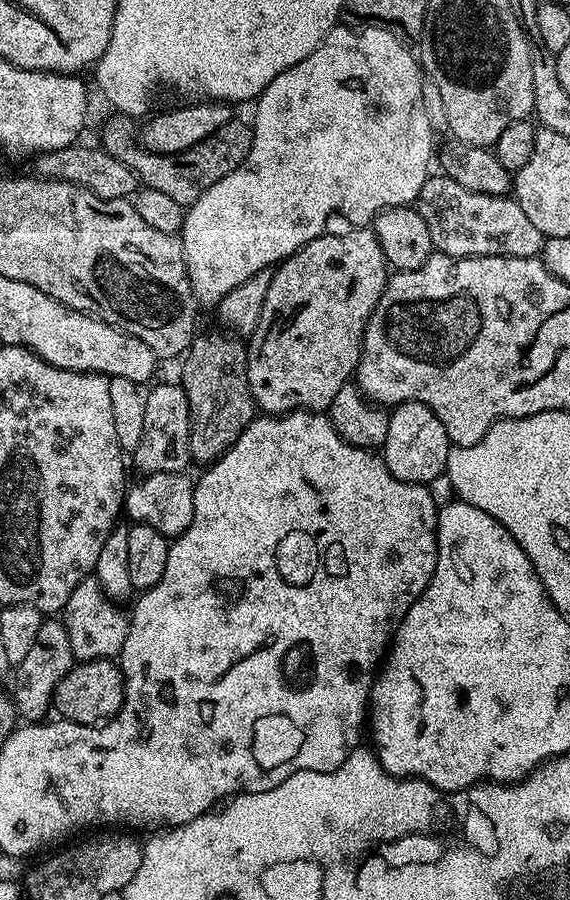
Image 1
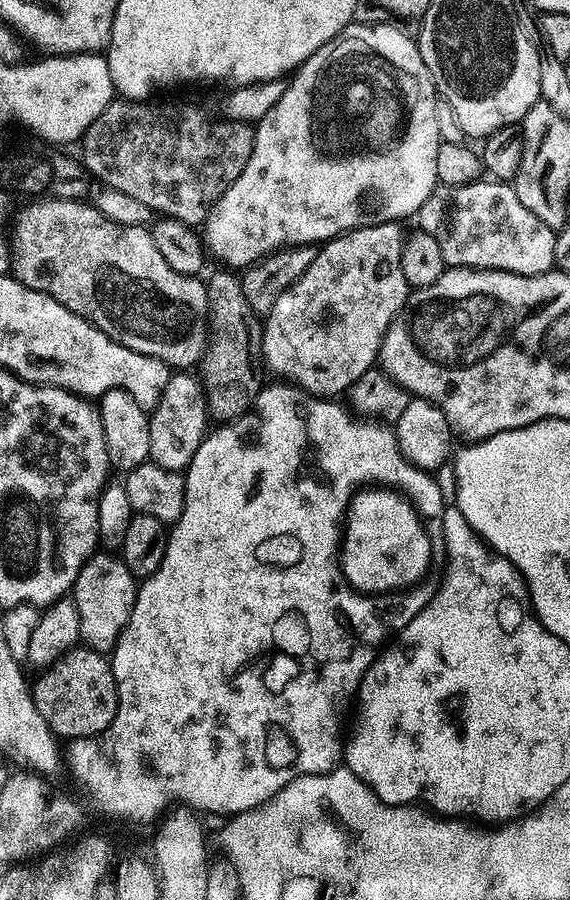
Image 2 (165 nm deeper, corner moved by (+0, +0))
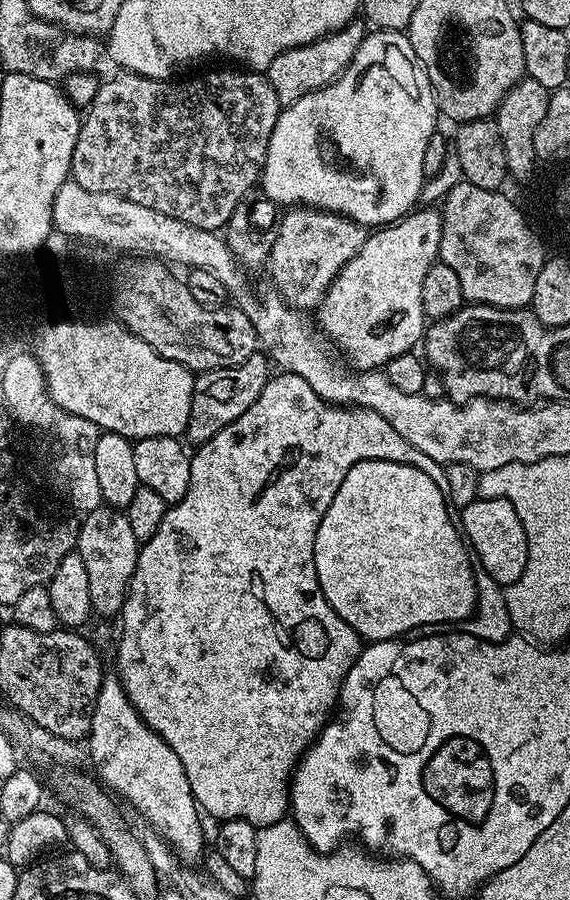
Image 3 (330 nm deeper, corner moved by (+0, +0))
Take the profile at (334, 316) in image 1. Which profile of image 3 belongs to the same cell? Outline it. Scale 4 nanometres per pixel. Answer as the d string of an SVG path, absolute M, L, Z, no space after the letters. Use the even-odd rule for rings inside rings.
M420 206L396 223L373 231L362 248L342 266L315 309L314 320L319 331L325 337L328 335L344 351L344 356L352 363L349 365L353 369L383 369L391 360L413 351L423 341L426 331L422 298L423 278L438 262L441 242L441 209L436 206Z

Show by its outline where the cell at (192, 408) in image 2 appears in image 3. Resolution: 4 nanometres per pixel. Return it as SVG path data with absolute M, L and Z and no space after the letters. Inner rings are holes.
M257 354L252 356L245 364L239 364L233 368L215 368L209 372L201 372L196 376L192 405L190 406L190 418L188 419L187 439L193 440L193 445L199 446L206 443L218 430L230 426L230 422L237 420L254 402L258 402L258 394L266 386L270 379L268 372L270 360L267 355Z

